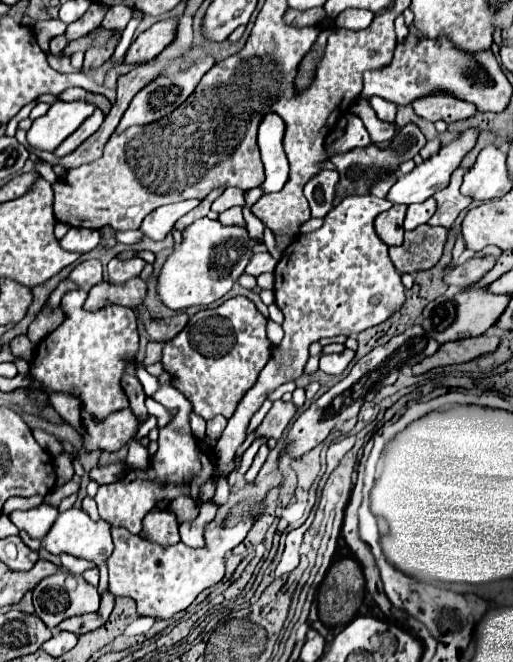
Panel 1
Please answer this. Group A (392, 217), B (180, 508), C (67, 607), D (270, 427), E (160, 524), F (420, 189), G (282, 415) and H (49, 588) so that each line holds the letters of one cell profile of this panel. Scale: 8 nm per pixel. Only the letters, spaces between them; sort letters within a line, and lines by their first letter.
A
B
C H
D G
E
F

